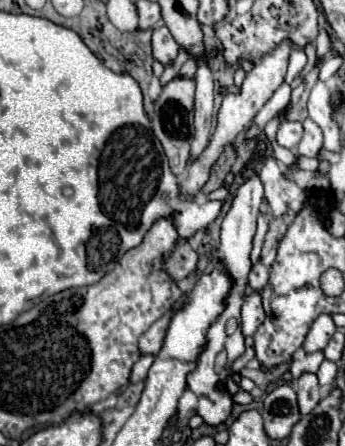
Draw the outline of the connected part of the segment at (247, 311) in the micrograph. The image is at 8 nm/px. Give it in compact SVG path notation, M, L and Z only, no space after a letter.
M251 290L245 296L243 308L241 308L241 328L243 328L243 336L253 336L255 330L263 324L265 318L265 310L261 304L261 294L255 294L255 290Z

